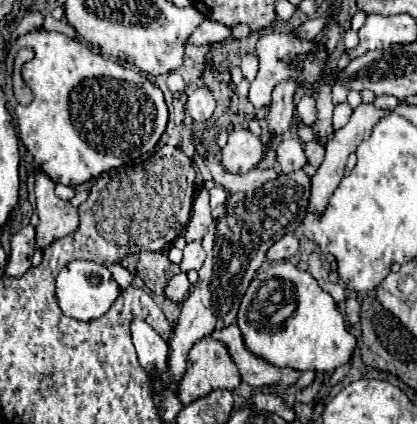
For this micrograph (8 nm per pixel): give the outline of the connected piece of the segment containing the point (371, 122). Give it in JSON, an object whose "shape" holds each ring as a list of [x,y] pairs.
{"shape":[[[362,103],[360,107],[354,109],[354,113],[352,113],[348,125],[342,127],[342,129],[338,129],[338,131],[334,131],[334,139],[326,145],[324,163],[318,167],[316,175],[312,177],[312,197],[310,197],[310,209],[312,209],[312,211],[324,211],[324,209],[326,209],[326,203],[328,203],[330,195],[334,193],[334,187],[338,187],[338,183],[340,183],[342,177],[344,177],[344,167],[346,167],[348,155],[354,153],[356,147],[358,147],[364,139],[368,139],[368,137],[372,135],[374,125],[376,125],[382,117],[386,117],[386,115],[390,115],[390,109],[380,109],[380,107],[364,105],[364,103]]]}

